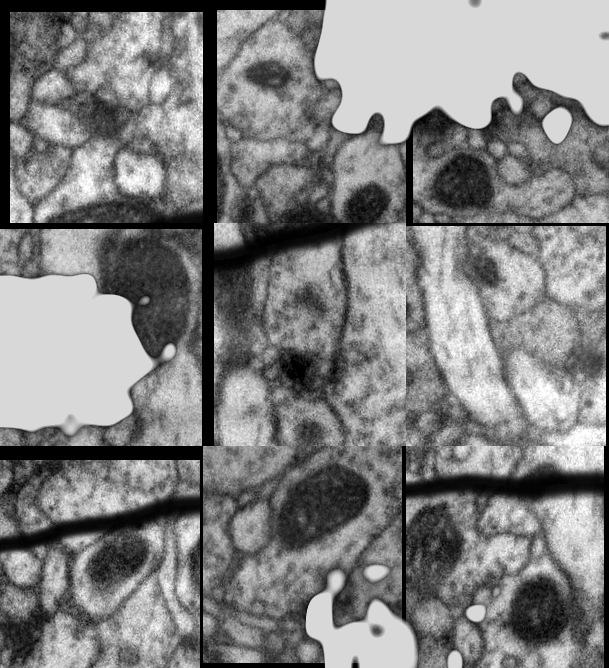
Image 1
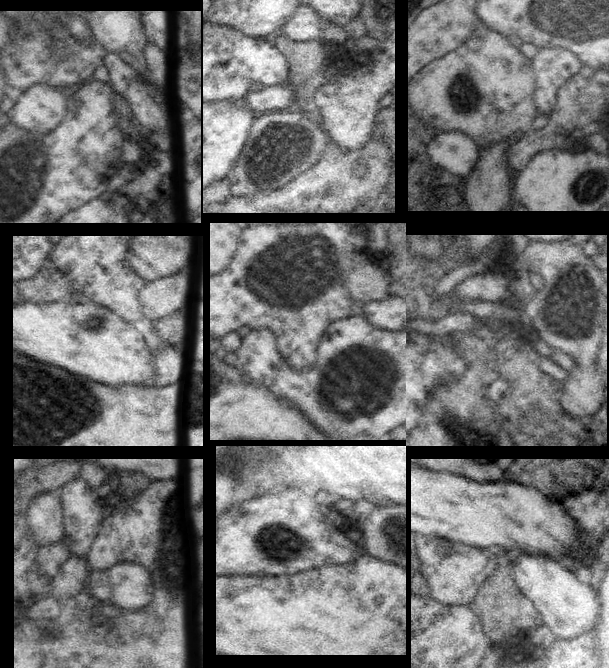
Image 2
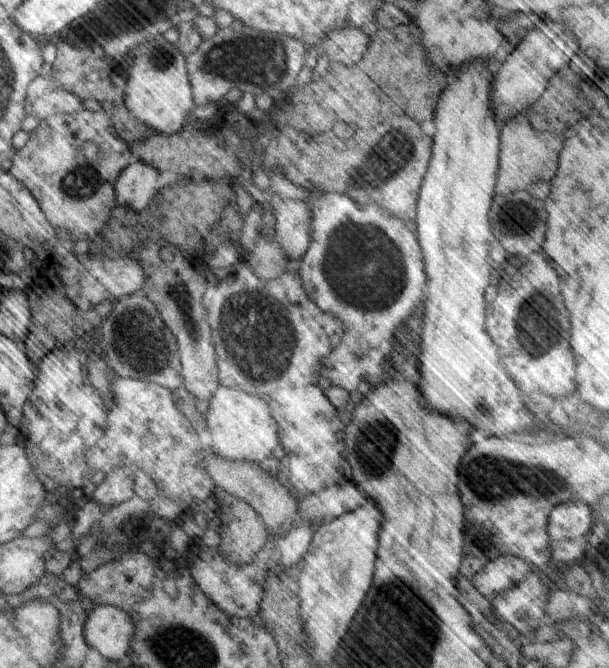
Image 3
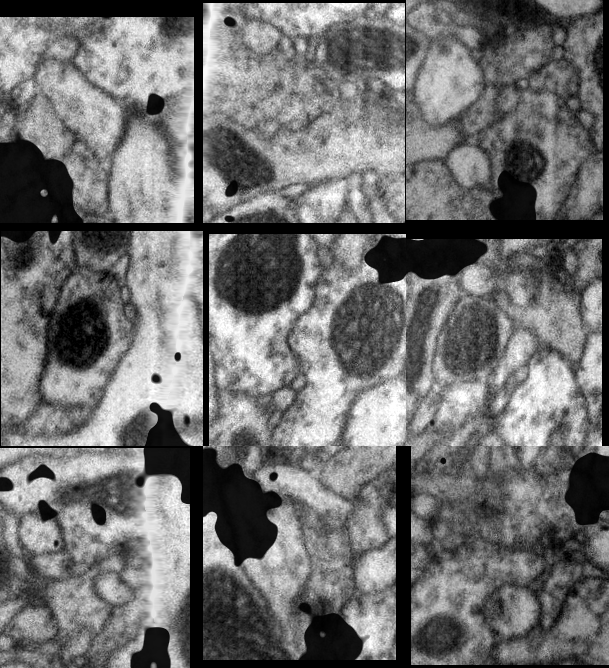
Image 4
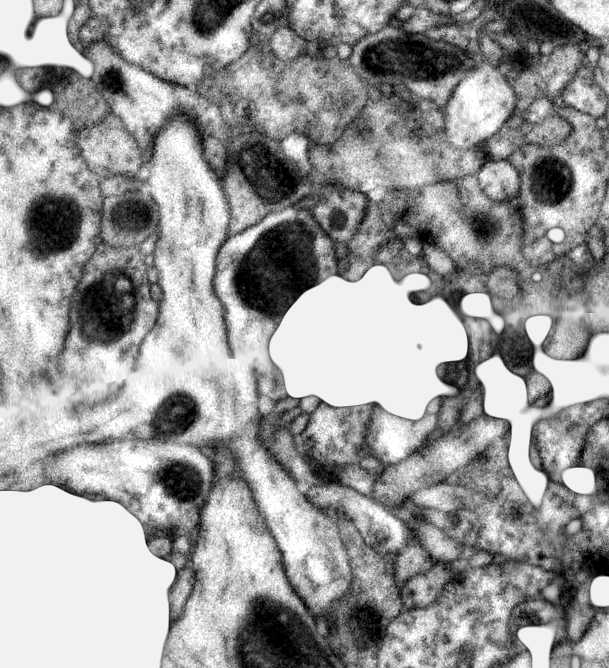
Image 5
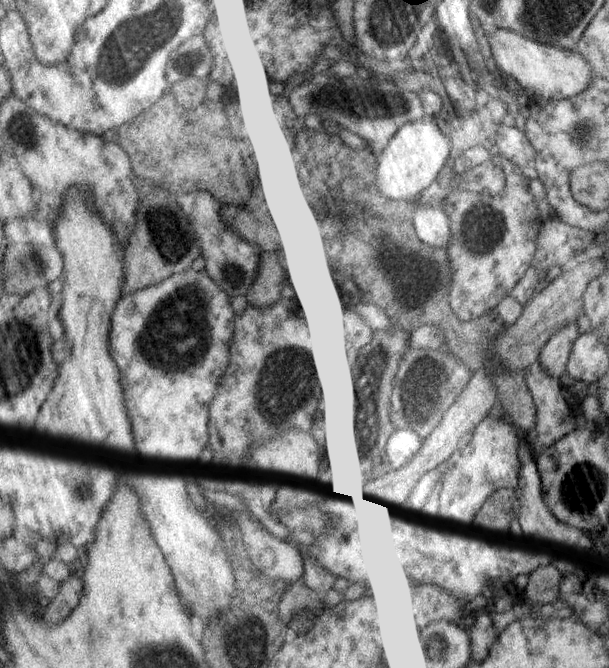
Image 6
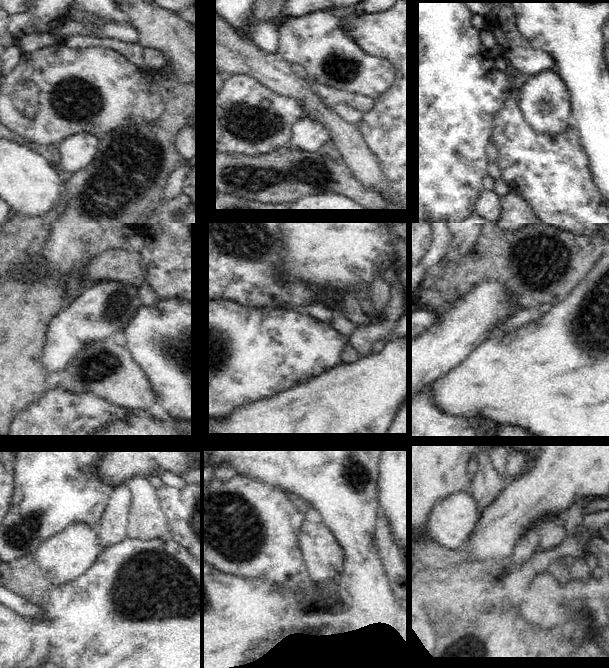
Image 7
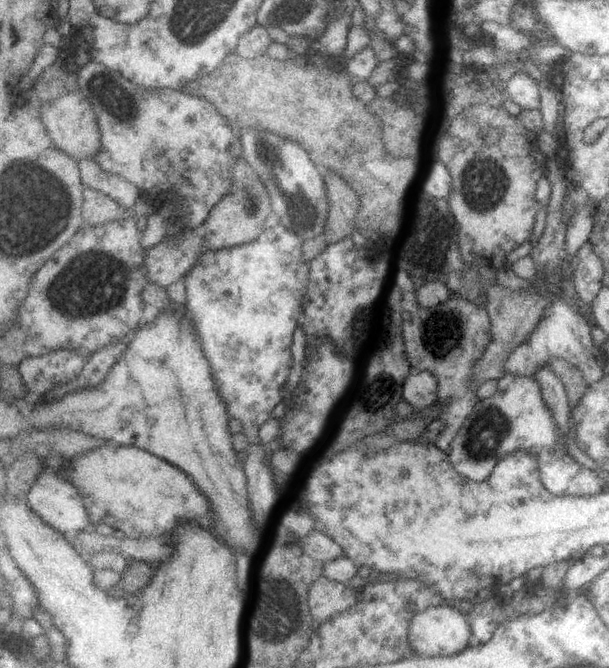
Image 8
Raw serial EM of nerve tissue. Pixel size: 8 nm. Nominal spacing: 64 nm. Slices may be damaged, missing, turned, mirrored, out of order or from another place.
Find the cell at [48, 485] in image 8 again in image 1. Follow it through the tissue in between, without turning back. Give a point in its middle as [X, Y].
[132, 173]

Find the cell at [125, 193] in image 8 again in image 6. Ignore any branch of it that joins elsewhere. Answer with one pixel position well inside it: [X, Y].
[22, 230]

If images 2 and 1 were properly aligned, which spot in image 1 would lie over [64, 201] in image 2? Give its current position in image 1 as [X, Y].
[350, 549]

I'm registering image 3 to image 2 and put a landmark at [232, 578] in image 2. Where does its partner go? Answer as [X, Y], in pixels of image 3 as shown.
[574, 373]

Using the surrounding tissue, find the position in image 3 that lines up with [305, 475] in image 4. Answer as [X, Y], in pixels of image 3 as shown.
[306, 495]

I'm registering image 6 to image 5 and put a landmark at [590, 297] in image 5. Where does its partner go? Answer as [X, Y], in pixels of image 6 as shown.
[516, 349]

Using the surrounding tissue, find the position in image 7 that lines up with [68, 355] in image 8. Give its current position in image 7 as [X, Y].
[298, 535]

